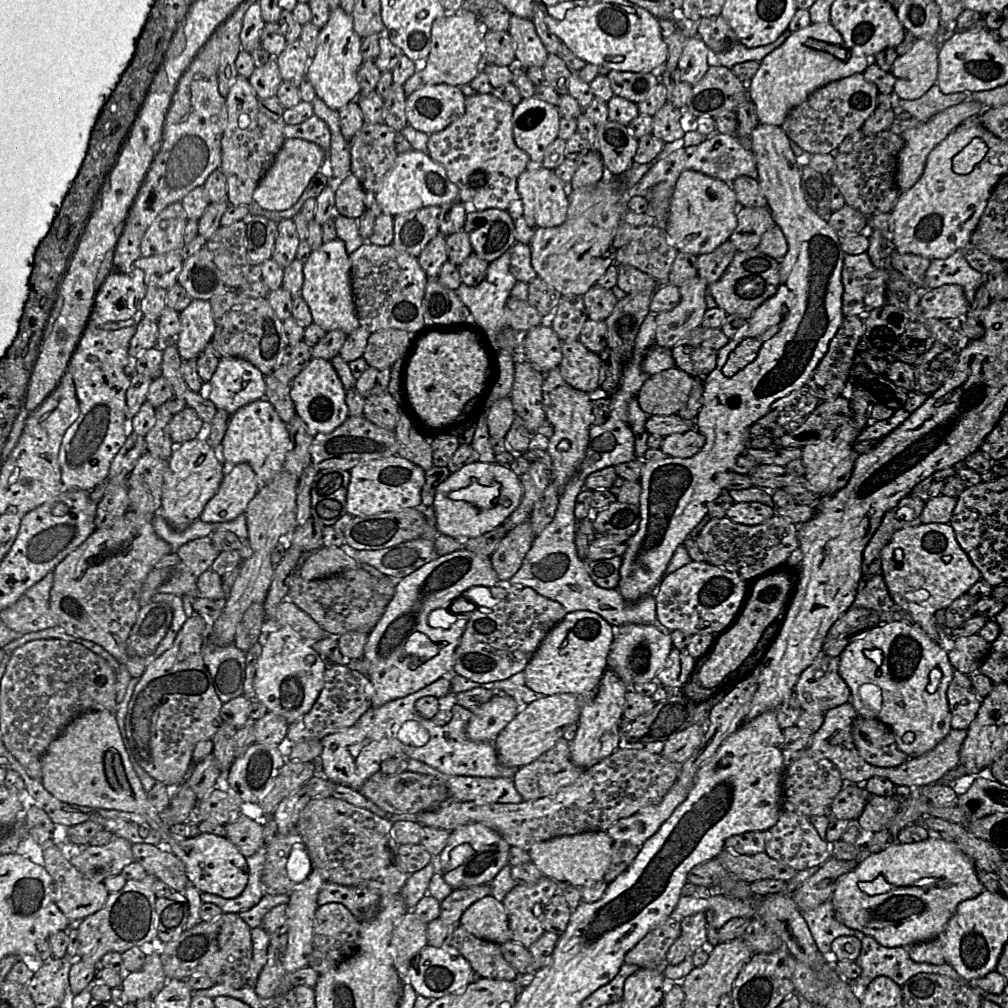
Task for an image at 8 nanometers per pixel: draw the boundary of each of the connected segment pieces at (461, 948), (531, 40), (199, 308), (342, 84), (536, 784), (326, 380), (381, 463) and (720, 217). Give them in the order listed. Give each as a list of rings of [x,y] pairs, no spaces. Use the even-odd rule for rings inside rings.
[[[458,925],[451,945],[469,962],[480,978],[516,981],[516,970],[504,959],[500,945],[479,939]]]
[[[511,15],[508,32],[515,44],[516,67],[543,67],[549,53],[538,36],[532,19]]]
[[[192,299],[180,313],[180,331],[173,342],[183,360],[197,358],[210,343],[214,320],[209,300]]]
[[[341,7],[332,10],[328,23],[319,33],[315,56],[307,70],[307,80],[316,96],[334,111],[339,112],[349,102],[356,101],[360,91],[359,69],[364,61],[361,41],[362,38],[354,29],[351,14],[347,14]]]
[[[562,737],[553,748],[542,754],[535,761],[518,768],[514,774],[513,781],[523,800],[529,801],[555,795],[561,788],[571,785],[579,779],[583,772],[583,769],[572,762],[570,742]]]
[[[311,358],[290,384],[290,397],[296,414],[305,422],[313,438],[318,433],[332,432],[348,418],[345,396],[346,390],[331,362],[322,358]]]
[[[394,455],[363,462],[349,472],[346,510],[347,514],[353,517],[398,512],[407,508],[417,508],[421,503],[425,471],[401,456]]]
[[[685,170],[677,182],[670,203],[666,236],[679,252],[696,256],[708,254],[727,241],[737,227],[737,200],[731,183]]]

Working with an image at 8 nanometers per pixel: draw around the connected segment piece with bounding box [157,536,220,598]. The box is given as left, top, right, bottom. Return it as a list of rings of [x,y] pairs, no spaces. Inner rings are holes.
[[[205,536],[183,544],[177,553],[179,563],[172,567],[171,578],[161,585],[157,592],[180,597],[201,597],[197,579],[203,572],[211,569],[220,552],[213,546],[210,536]]]

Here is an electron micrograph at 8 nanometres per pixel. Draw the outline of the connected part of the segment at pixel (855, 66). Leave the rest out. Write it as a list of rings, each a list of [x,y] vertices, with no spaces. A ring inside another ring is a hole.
[[[815,23],[796,32],[768,54],[748,83],[749,100],[755,107],[760,124],[781,126],[792,109],[826,84],[863,73],[871,59],[849,47],[829,23]]]

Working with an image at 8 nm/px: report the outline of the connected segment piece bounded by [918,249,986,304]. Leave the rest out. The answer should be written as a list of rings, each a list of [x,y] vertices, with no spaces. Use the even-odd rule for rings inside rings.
[[[961,249],[956,250],[946,259],[933,259],[926,271],[923,287],[919,290],[930,290],[945,284],[958,284],[971,304],[977,289],[985,284],[986,275],[972,268]]]

